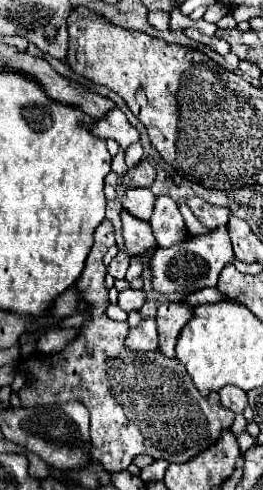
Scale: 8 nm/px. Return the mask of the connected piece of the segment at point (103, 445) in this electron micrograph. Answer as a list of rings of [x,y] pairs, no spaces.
[[[105,219],[95,231],[95,243],[81,279],[77,281],[77,287],[81,289],[79,311],[87,305],[93,307],[93,315],[83,325],[81,335],[65,351],[31,361],[29,379],[33,385],[19,391],[21,405],[33,407],[81,401],[91,413],[93,459],[97,459],[109,473],[125,471],[137,455],[151,455],[153,459],[165,459],[169,463],[185,463],[217,443],[221,433],[231,429],[235,415],[221,407],[217,393],[203,397],[177,359],[167,359],[159,351],[125,351],[129,325],[105,317],[109,301],[103,285],[103,255],[111,245],[115,245],[115,231],[111,221]]]

